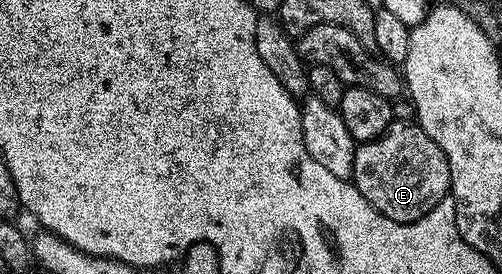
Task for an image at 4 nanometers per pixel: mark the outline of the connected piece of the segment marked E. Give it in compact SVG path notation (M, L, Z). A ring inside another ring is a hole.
M393 119L391 126L378 138L363 141L354 154L350 177L374 210L399 224L428 216L442 198L449 196L452 187L446 154L442 154L438 142L434 142L420 124L408 120Z

